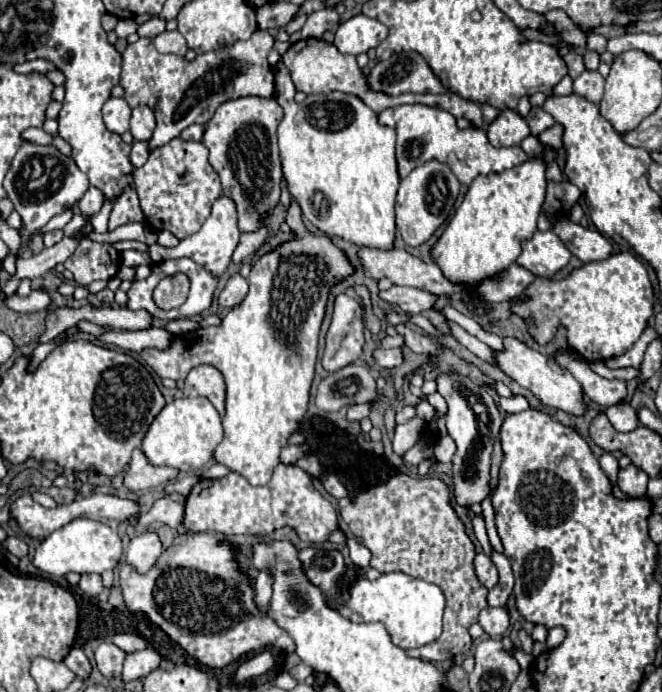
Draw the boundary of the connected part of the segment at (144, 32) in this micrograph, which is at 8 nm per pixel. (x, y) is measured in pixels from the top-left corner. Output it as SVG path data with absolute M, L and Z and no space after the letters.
M152 17L150 21L146 21L146 23L142 23L142 25L138 27L138 35L140 35L140 37L150 37L150 39L154 39L156 35L164 33L164 29L166 29L166 23L164 23L162 19L158 19L158 17Z

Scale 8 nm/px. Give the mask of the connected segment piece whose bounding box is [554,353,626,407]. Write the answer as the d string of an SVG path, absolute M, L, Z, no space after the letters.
M556 353L554 359L582 383L586 397L592 399L594 403L598 403L602 407L612 407L612 405L618 405L624 401L624 397L626 397L624 381L618 381L618 379L608 381L608 379L596 375L586 361L578 361L572 355L560 357L560 353Z

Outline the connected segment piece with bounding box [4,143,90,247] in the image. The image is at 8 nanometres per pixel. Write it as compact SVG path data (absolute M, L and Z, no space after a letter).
M24 143L18 149L18 153L12 161L12 167L4 179L4 189L8 193L8 199L14 203L14 209L22 217L22 231L20 231L22 245L24 247L30 245L32 237L36 237L40 233L40 229L54 215L58 215L64 209L70 209L74 203L78 203L88 187L90 187L88 177L84 177L84 173L80 173L80 169L76 167L72 157L58 153L58 149L52 145L40 147L40 145Z

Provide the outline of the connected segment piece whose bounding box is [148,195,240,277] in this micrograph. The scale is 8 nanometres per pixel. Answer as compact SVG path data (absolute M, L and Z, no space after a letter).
M222 195L222 197L218 197L218 199L214 201L212 213L210 213L210 217L204 221L204 225L202 225L202 229L200 229L198 233L194 233L194 235L182 239L180 245L172 247L172 249L154 243L154 245L150 245L150 251L148 251L148 253L150 253L150 257L152 257L154 263L160 263L162 259L168 261L168 259L178 259L178 257L194 259L198 265L202 265L204 269L208 269L210 273L216 273L216 277L220 277L220 275L226 271L228 263L232 261L232 253L234 253L234 249L236 249L236 245L238 245L238 239L240 239L240 231L238 231L236 203L234 203L230 197Z

